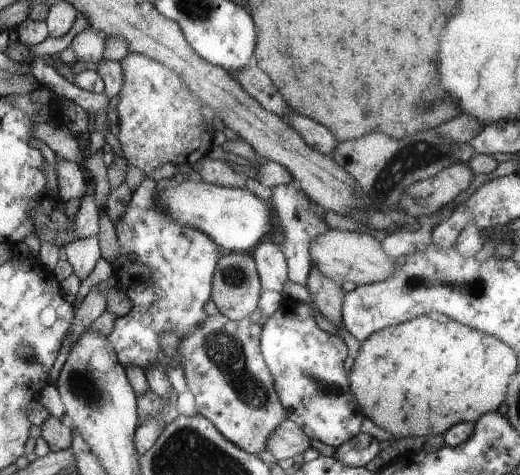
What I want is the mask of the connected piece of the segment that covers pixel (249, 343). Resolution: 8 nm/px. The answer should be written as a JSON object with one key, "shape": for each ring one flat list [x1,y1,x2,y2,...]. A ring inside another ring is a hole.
{"shape":[[222,313,210,315,192,336,186,336,178,342,178,350,173,358,185,369,186,385,195,397,197,412,210,419,230,442,254,456,260,456,266,450,270,434,274,434,274,430,288,417,274,386,273,374,270,374,260,352,261,333,260,322,252,322,249,317,233,321]]}

